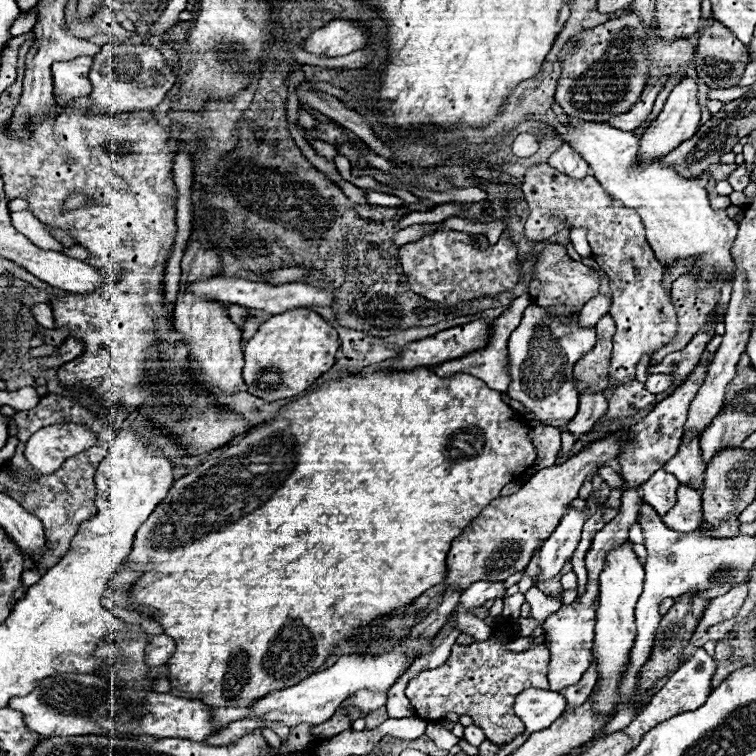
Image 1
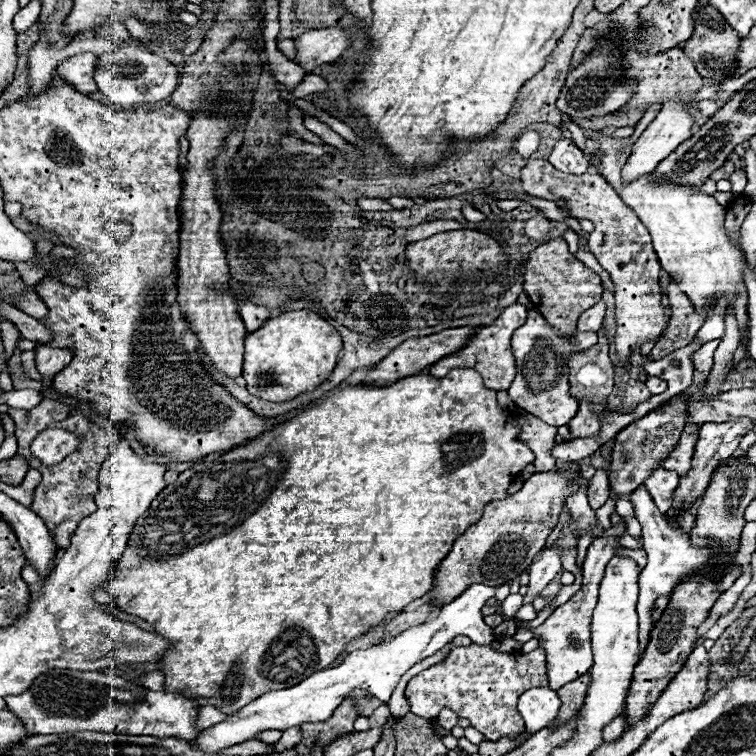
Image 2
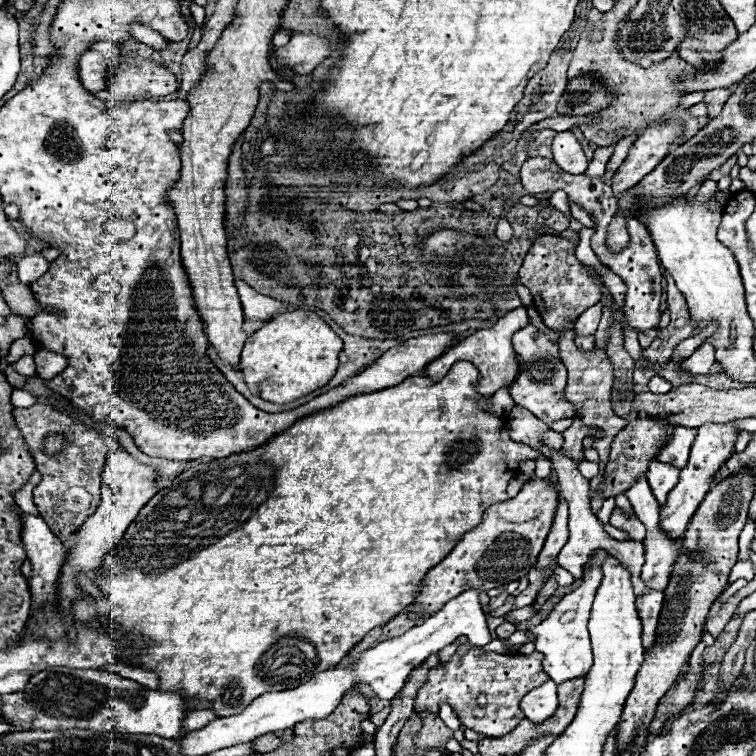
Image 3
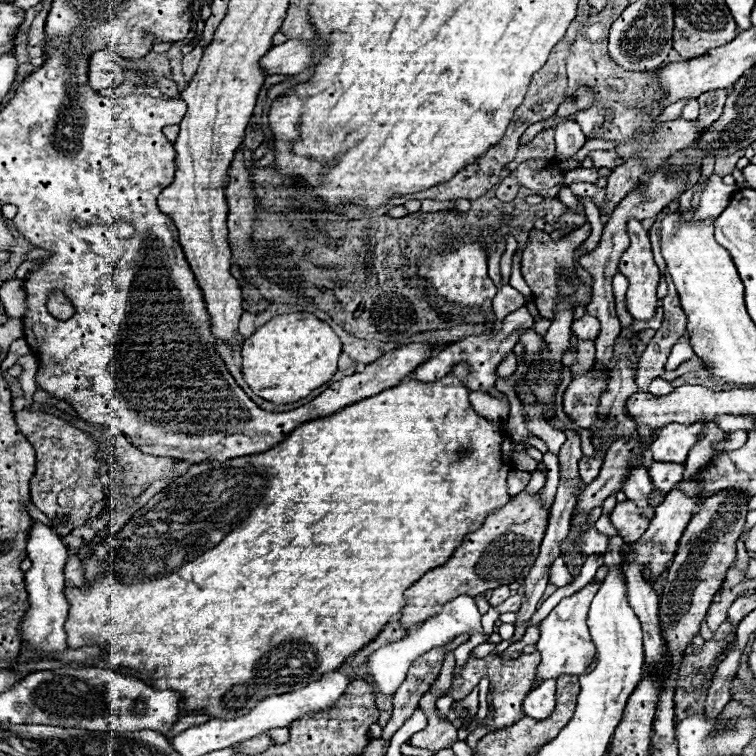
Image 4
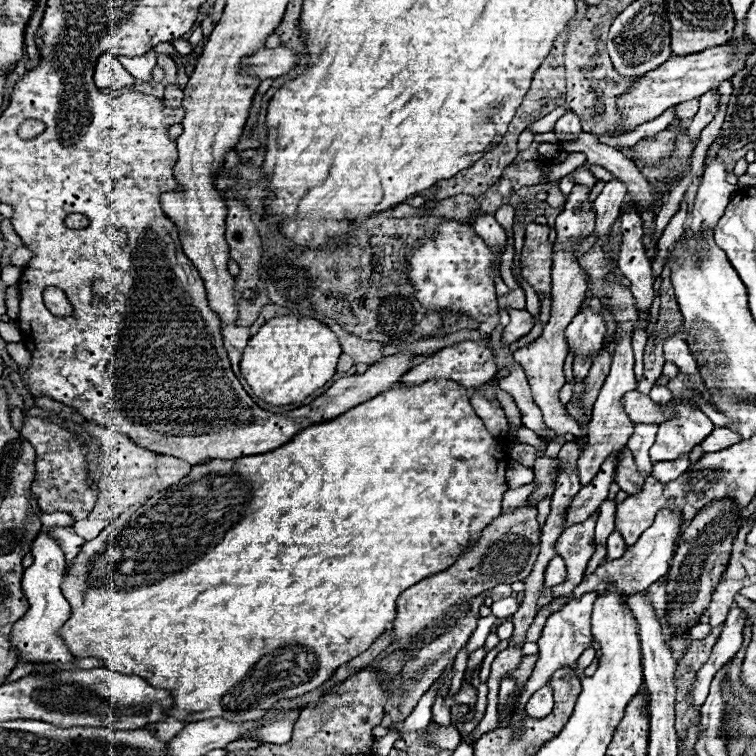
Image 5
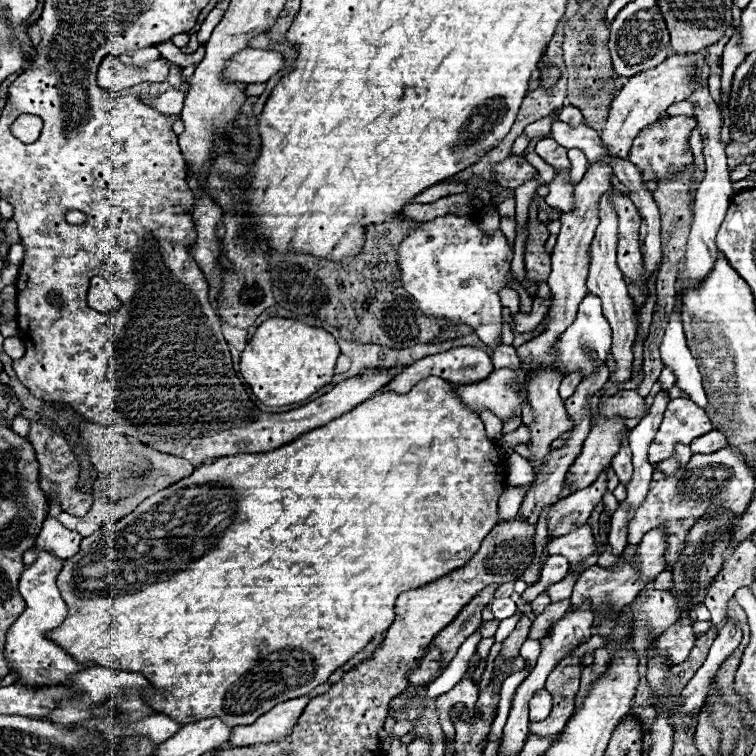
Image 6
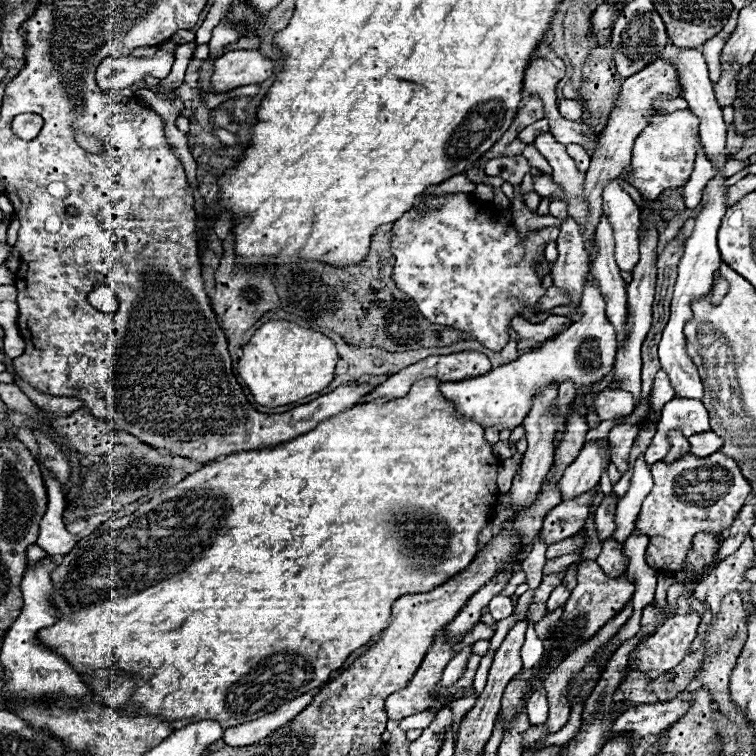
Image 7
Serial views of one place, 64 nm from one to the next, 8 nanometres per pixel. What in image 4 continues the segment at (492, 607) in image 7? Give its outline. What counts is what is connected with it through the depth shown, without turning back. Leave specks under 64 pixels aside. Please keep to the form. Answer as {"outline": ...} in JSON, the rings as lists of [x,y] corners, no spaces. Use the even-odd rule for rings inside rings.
{"outline":[[[514,594],[514,596],[510,596],[506,602],[502,602],[500,606],[496,606],[496,610],[498,610],[500,614],[504,614],[504,612],[518,612],[524,600],[526,600],[526,594]]]}

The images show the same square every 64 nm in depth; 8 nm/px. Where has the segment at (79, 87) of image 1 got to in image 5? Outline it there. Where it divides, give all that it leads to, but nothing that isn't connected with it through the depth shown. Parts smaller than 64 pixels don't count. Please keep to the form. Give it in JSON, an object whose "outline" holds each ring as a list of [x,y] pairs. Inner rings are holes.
{"outline":[[[106,52],[98,62],[96,62],[96,70],[94,70],[94,84],[96,88],[104,90],[104,88],[124,88],[134,84],[136,78],[130,76],[122,64],[118,62],[118,56],[114,56],[112,52]]]}

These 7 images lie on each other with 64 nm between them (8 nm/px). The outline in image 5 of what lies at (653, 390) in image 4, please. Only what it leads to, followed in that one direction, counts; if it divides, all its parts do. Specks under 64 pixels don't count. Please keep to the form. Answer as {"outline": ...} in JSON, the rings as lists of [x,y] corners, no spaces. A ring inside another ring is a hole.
{"outline":[[[652,386],[650,398],[652,398],[654,402],[658,402],[658,404],[664,404],[664,402],[668,402],[668,400],[672,398],[672,392],[670,392],[668,386]]]}

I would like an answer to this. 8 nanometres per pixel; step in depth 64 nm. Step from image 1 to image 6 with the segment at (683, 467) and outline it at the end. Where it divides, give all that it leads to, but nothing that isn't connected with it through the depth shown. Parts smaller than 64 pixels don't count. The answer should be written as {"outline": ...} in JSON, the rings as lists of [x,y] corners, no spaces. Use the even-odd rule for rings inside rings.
{"outline":[[[676,398],[670,400],[662,426],[650,444],[648,458],[652,464],[658,464],[660,460],[666,460],[674,454],[676,444],[692,444],[698,436],[704,436],[712,430],[712,422],[708,414],[694,404],[690,398]]]}

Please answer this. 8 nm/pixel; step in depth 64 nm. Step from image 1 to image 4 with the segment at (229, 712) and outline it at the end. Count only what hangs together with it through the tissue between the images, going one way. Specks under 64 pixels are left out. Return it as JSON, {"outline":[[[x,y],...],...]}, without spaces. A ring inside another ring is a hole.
{"outline":[[[186,714],[174,724],[174,730],[170,732],[168,738],[172,740],[172,736],[176,736],[178,732],[184,732],[186,728],[192,728],[194,724],[204,724],[204,720],[210,720],[210,716],[206,716],[206,714]]]}

